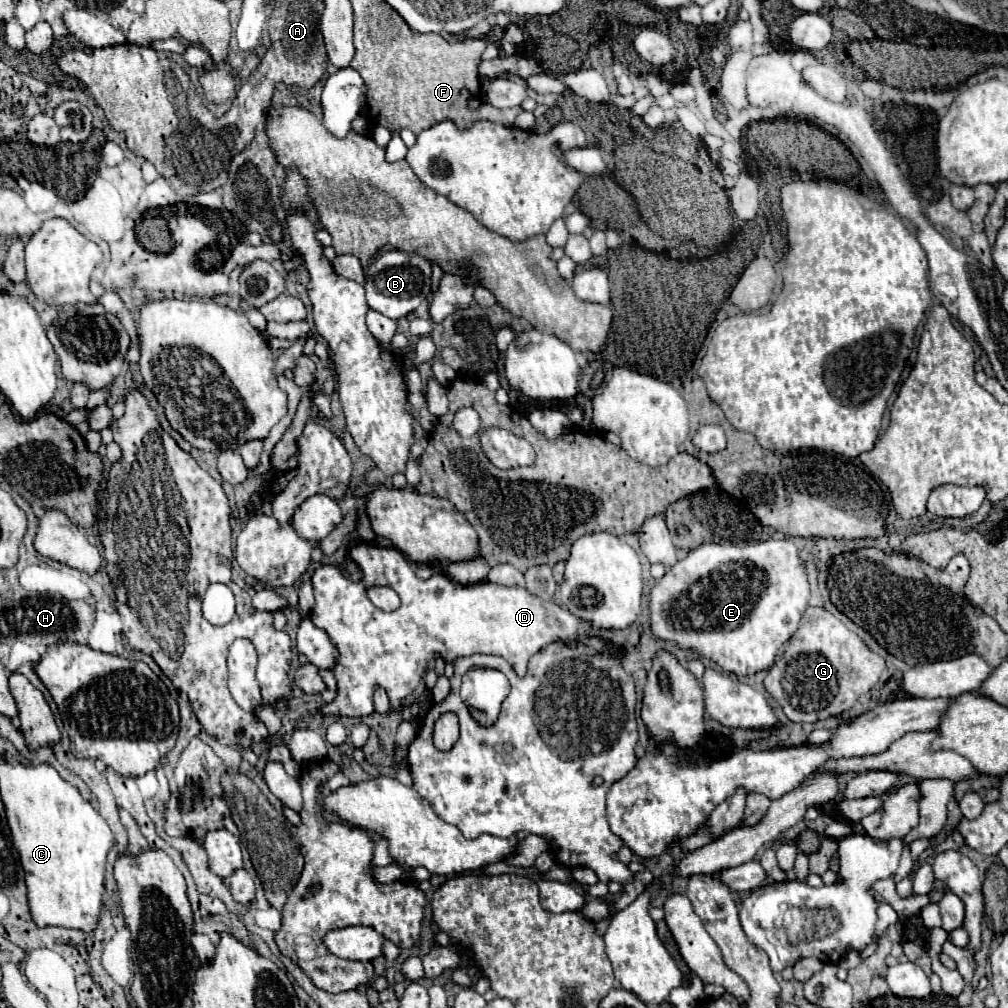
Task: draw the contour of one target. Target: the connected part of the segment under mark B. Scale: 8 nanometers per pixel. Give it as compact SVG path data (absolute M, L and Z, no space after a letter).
M387 251L365 269L367 305L389 319L401 319L413 313L431 293L431 261L419 253Z

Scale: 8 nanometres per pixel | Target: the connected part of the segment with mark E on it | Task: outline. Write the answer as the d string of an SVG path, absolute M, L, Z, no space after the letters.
M769 539L747 545L701 545L669 567L663 579L651 589L651 633L655 639L667 641L677 649L695 651L699 657L711 659L721 669L735 673L737 677L755 675L759 671L767 671L775 663L779 649L797 631L807 609L807 599L809 583L797 555L797 547L791 541Z

